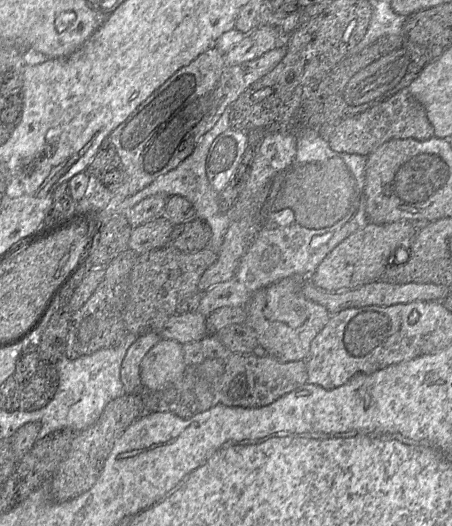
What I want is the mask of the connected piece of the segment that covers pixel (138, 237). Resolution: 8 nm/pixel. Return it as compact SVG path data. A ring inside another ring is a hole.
M158 217L137 226L130 235L128 249L135 255L142 255L169 244L174 226L164 217Z

